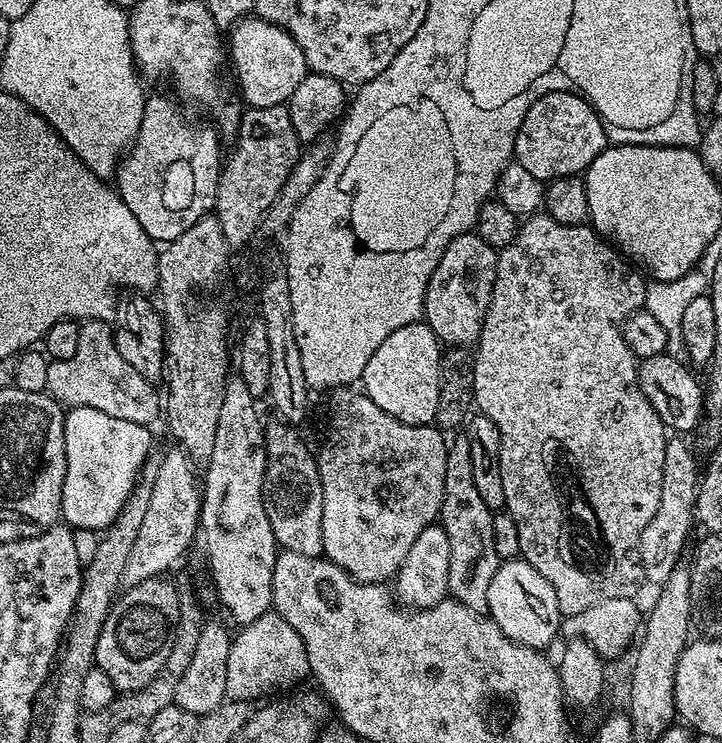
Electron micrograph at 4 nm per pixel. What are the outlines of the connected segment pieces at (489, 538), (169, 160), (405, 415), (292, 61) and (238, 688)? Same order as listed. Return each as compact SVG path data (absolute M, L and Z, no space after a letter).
M467 435L449 443L446 454L446 482L442 490L442 506L438 523L450 538L450 570L447 595L462 606L481 614L488 610L490 578L502 563L498 550L494 550L493 509L482 502L474 483L473 463L470 459L470 442Z
M149 95L144 101L136 143L121 159L114 177L114 187L119 192L122 202L130 206L130 214L138 218L138 227L146 230L146 234L154 242L167 242L186 234L186 230L190 230L194 222L209 215L216 207L216 191L222 167L222 140L215 127L207 127L191 124L180 113L179 106L164 96Z
M427 322L394 330L366 362L362 390L386 414L407 424L432 424L440 401L440 358L442 345Z
M255 14L246 20L239 20L230 30L229 36L232 37L227 37L226 52L243 103L248 108L287 105L298 89L298 84L309 74L302 46L298 46L298 42L294 42L286 30L261 20Z
M270 610L261 618L255 619L254 622L245 625L240 634L236 634L232 639L229 653L229 661L226 662L226 698L229 700L247 700L255 701L264 694L271 695L272 690L286 688L294 684L298 684L302 679L305 680L311 675L309 670L309 658L306 655L306 646L299 637L298 632L294 630L294 626L290 626L290 622L286 622L281 615Z

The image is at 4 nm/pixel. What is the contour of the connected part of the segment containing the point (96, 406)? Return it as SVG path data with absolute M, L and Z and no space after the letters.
M85 320L80 325L78 334L78 351L65 360L53 360L46 370L46 391L53 400L65 409L78 406L90 406L94 410L102 410L102 414L110 414L114 418L123 418L125 422L138 422L145 426L155 425L155 420L162 416L162 396L155 392L153 381L142 378L122 354L118 354L116 333L113 325L106 320Z

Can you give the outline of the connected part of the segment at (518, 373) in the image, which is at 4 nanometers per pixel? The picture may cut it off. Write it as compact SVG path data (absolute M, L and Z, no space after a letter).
M533 214L527 217L527 219L521 223L518 231L516 231L514 242L510 242L508 248L499 249L496 258L496 277L494 278L494 290L490 298L490 306L486 310L486 318L480 323L480 339L477 340L474 345L474 359L472 362L474 394L472 398L479 415L490 418L490 422L494 422L494 426L498 426L498 434L500 435L500 461L502 462L502 490L506 493L504 508L510 514L510 518L514 518L514 526L518 526L520 556L527 564L534 566L534 570L538 570L538 574L542 574L542 578L546 578L546 582L550 582L550 586L554 586L554 598L558 598L558 610L560 611L561 617L582 614L582 610L587 610L588 607L594 606L594 602L606 602L606 598L635 597L637 595L635 592L639 590L640 584L643 585L645 583L642 562L640 561L640 535L642 534L642 530L646 530L650 518L654 518L654 510L658 510L658 498L662 498L662 461L666 459L666 446L670 439L662 419L655 412L654 406L650 404L646 395L639 388L639 374L637 372L638 361L634 353L630 350L630 346L626 346L626 338L622 331L624 324L628 320L628 315L632 312L641 311L641 309L644 308L645 287L645 277L641 275L609 241L600 236L595 228L589 226L587 223L563 224L553 218L553 216L547 214Z

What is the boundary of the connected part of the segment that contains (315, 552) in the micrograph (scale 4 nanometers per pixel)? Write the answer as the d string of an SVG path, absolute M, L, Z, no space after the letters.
M276 418L273 419L273 424L270 423L265 427L264 430L264 449L266 450L266 466L264 467L264 505L266 506L266 518L270 518L270 530L274 530L274 538L276 539L277 545L285 552L293 552L294 554L306 554L307 556L324 556L324 547L322 546L322 482L320 481L320 475L318 474L318 466L316 465L316 456L314 455L313 449L312 452L310 449L304 445L304 440L299 436L297 429L293 425L284 423L283 420Z

